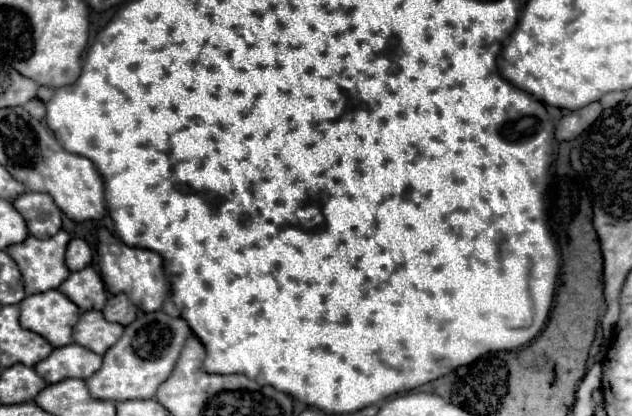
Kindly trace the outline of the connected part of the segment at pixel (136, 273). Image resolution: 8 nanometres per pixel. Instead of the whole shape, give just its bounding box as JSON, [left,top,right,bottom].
[97,228,171,312]

